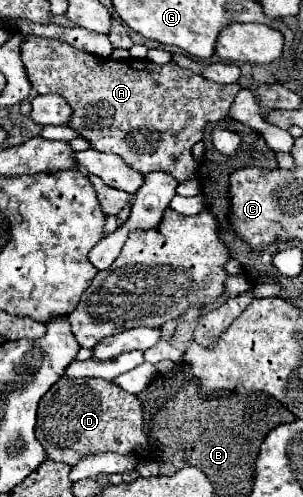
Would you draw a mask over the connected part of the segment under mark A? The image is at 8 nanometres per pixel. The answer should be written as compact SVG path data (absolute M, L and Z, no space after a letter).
M26 36L22 42L22 60L26 66L26 74L38 94L60 94L72 106L72 124L76 132L80 132L92 148L98 152L112 152L122 156L132 168L142 174L148 172L168 172L178 182L196 178L198 162L192 158L192 146L202 140L204 128L208 122L218 122L228 116L230 106L240 90L240 84L216 84L208 78L194 74L192 70L178 68L174 62L154 64L150 60L108 60L88 52L82 52L68 42L58 38L42 38L42 36Z

